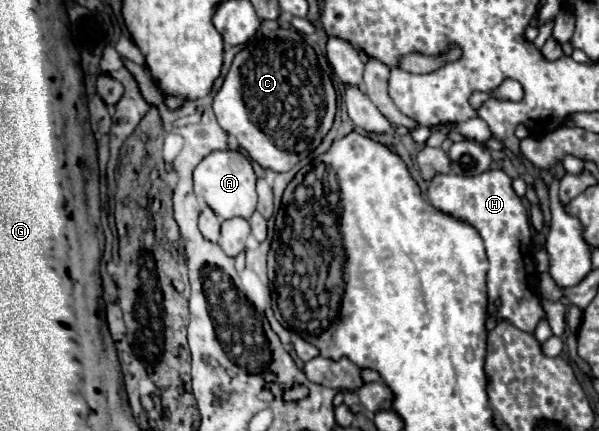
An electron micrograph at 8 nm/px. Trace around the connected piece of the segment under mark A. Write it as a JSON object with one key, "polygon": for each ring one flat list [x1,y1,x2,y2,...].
{"polygon":[[212,151,194,169,194,191,204,193,204,201,220,219,244,217,248,219,256,209,256,175,252,163,240,151]]}

